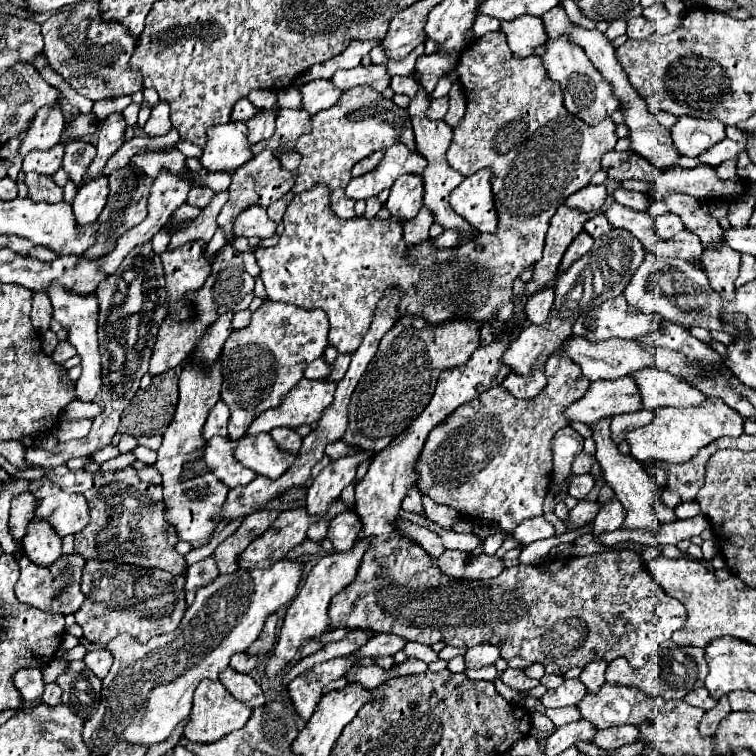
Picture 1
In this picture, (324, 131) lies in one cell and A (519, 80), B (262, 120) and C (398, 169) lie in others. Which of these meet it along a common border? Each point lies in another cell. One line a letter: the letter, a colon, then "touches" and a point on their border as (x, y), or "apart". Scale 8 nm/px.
A: touches (313, 185)
B: apart
C: touches (403, 144)

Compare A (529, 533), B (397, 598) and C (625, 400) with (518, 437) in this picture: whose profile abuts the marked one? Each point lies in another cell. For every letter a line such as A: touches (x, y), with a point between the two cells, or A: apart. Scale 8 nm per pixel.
A: touches (523, 521)
B: touches (441, 422)
C: touches (575, 402)

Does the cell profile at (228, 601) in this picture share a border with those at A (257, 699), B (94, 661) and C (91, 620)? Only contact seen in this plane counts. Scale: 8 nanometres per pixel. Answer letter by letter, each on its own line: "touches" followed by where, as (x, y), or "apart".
A: touches (221, 671)
B: touches (111, 663)
C: touches (151, 637)

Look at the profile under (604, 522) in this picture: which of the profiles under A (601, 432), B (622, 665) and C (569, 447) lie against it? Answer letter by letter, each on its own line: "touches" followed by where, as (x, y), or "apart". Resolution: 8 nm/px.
A: touches (624, 509)
B: apart
C: apart

